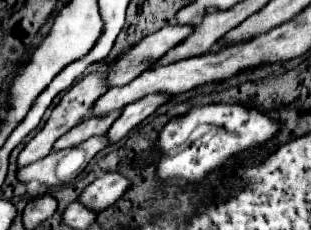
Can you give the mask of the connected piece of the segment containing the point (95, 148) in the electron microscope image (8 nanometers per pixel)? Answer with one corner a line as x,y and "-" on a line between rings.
95,136
95,138
85,140
85,142
79,146
79,150
85,152
85,162
83,162
83,166
89,164
89,160
91,160
101,148
105,148
105,146
107,146
107,138
105,138
105,136

